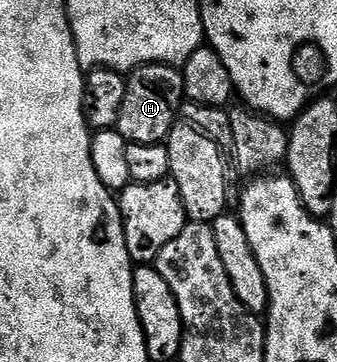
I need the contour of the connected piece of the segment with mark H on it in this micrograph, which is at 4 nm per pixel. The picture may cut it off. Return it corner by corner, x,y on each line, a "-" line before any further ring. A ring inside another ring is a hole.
148,62
130,71
125,88
125,104
122,105
117,129
128,142
166,143
180,117
184,101
182,69
167,66
164,62

